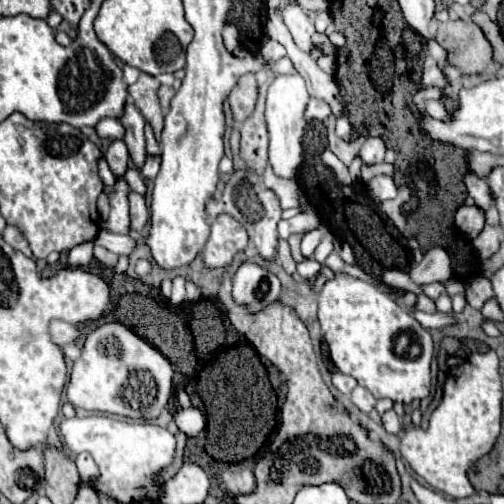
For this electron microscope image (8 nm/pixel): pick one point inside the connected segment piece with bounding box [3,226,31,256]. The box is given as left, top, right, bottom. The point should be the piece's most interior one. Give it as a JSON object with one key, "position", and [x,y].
{"position":[12,234]}

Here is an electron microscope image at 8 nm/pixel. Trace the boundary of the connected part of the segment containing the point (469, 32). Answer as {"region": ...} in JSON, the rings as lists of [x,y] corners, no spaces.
{"region":[[[467,20],[439,22],[437,40],[451,52],[449,62],[463,74],[483,72],[493,60],[491,44],[475,22]]]}

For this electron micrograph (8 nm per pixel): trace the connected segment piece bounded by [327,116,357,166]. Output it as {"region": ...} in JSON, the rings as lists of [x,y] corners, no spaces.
{"region":[[[333,116],[327,120],[327,132],[329,132],[329,148],[335,152],[335,156],[337,156],[345,166],[349,166],[351,160],[353,160],[353,156],[357,154],[357,144],[337,138],[337,134],[335,134],[335,118],[333,118]]]}

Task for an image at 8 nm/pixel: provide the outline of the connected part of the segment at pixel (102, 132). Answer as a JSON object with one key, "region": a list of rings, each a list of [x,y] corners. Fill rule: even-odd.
{"region":[[[103,118],[95,128],[97,128],[97,134],[101,138],[115,140],[115,138],[123,138],[125,136],[125,126],[117,118]]]}

